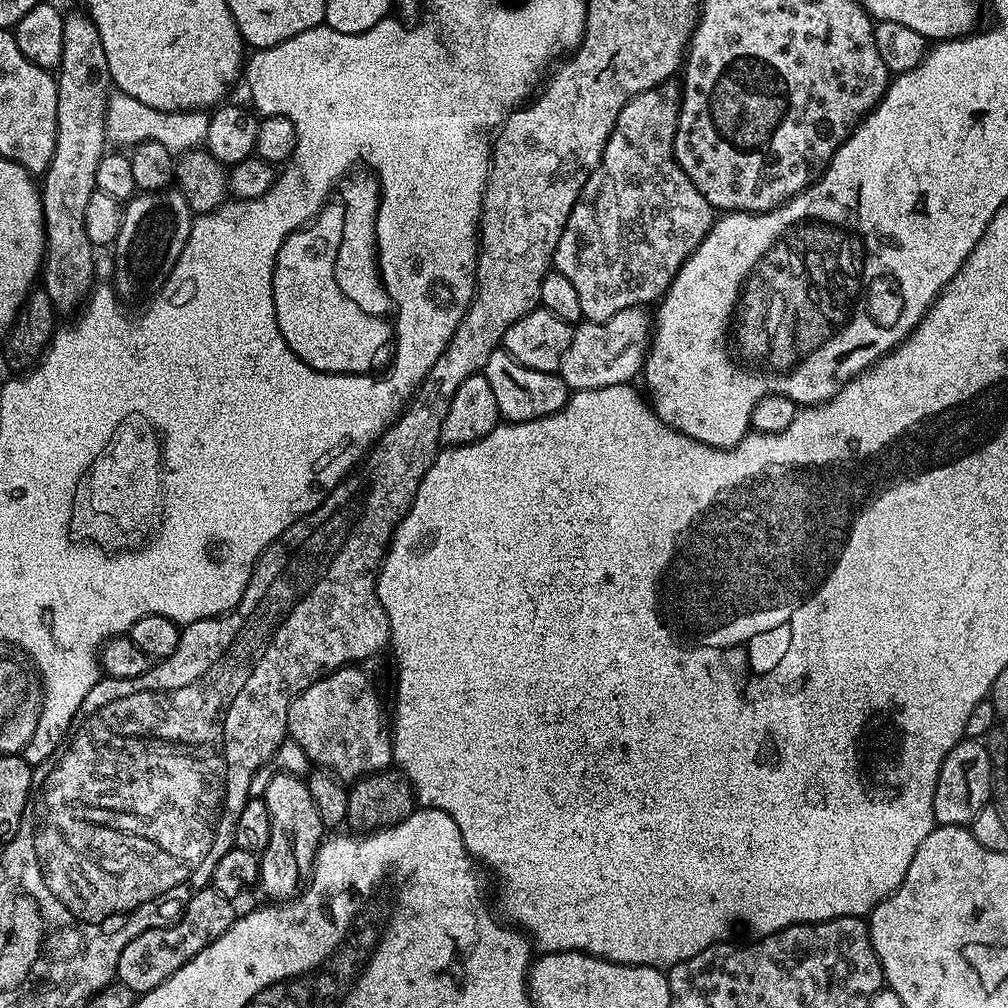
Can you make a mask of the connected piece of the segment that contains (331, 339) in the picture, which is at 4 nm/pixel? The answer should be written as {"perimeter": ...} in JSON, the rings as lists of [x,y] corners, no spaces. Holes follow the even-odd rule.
{"perimeter":[[[284,244],[272,272],[274,310],[278,318],[278,330],[282,330],[286,346],[294,350],[298,359],[319,372],[371,373],[376,355],[387,344],[389,347],[389,337],[387,340],[384,334],[364,336],[364,320],[352,315],[350,306],[346,306],[346,298],[340,297],[340,292],[336,292],[336,284],[332,284],[334,260],[324,260],[320,268],[312,268],[308,265],[308,256],[312,256],[308,248],[312,248],[312,244]],[[308,272],[328,272],[328,276],[308,276]],[[308,280],[324,280],[324,284],[320,284],[324,292],[312,292],[312,288],[308,288]],[[308,296],[328,296],[328,300],[308,300]]]}

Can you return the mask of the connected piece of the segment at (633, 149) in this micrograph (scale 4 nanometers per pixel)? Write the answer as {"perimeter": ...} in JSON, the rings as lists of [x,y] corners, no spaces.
{"perimeter":[[[665,82],[658,85],[657,88],[651,88],[642,94],[638,94],[621,110],[610,138],[604,143],[604,153],[600,159],[600,164],[593,170],[592,177],[586,182],[584,189],[580,191],[580,196],[572,207],[570,218],[558,238],[558,246],[552,256],[552,263],[555,271],[566,274],[566,278],[570,278],[570,282],[573,283],[574,290],[578,290],[578,299],[580,305],[582,305],[582,314],[585,321],[606,322],[610,318],[614,318],[614,314],[618,314],[627,308],[648,306],[651,300],[653,302],[659,301],[672,284],[672,280],[678,274],[680,267],[692,257],[694,250],[704,241],[706,234],[712,228],[714,223],[712,204],[706,202],[706,198],[702,198],[702,194],[698,194],[694,182],[690,182],[686,170],[682,170],[682,166],[676,160],[676,127],[680,121],[681,99],[681,85],[676,82]]]}

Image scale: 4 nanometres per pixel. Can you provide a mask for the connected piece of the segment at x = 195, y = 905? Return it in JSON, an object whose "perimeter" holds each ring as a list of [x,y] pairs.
{"perimeter":[[[205,886],[199,892],[195,892],[188,903],[183,905],[175,924],[170,924],[166,928],[151,928],[138,938],[134,938],[122,950],[118,958],[116,967],[116,980],[128,987],[133,994],[143,994],[162,986],[174,970],[182,970],[190,958],[194,958],[210,942],[222,938],[226,930],[235,922],[238,909],[235,908],[233,901],[229,897],[222,895],[211,886]]]}

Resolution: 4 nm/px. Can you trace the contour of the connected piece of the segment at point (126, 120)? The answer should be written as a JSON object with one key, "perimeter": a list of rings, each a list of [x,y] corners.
{"perimeter":[[[116,90],[108,97],[108,109],[106,110],[106,130],[108,140],[113,145],[135,146],[142,142],[159,142],[166,146],[173,154],[183,154],[199,149],[206,138],[209,113],[199,112],[167,112],[166,110],[154,110],[146,106],[146,102],[138,102],[138,98],[130,98],[130,94]]]}

